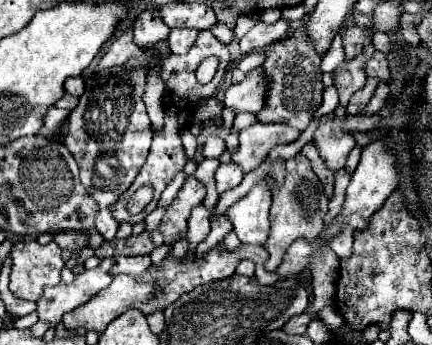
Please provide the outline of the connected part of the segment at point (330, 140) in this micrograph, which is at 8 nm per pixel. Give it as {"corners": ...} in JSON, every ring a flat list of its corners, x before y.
{"corners":[[336,107,332,119,322,123,312,137,312,143,318,147,320,157,324,159,326,167,332,171,344,169,346,157,356,145,354,137,342,131,344,119,346,119,346,111,342,107]]}

